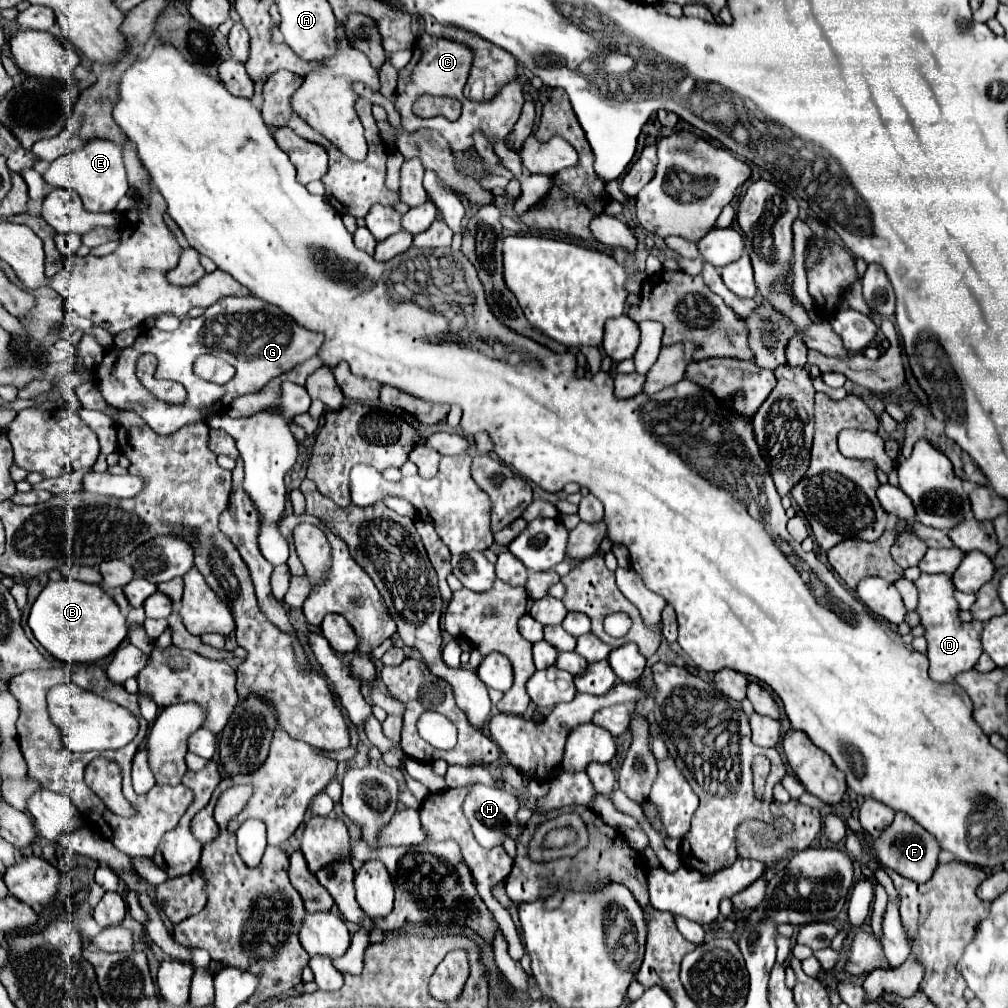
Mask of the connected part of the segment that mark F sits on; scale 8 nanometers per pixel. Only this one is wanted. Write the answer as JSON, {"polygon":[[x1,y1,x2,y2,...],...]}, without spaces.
{"polygon":[[896,813,896,819,894,823,890,825,890,829,886,829,876,841,874,841,874,847,876,847,876,853,880,857,880,861,894,869,896,873,916,881,916,883,926,883,936,865,938,865,938,853,940,853,940,847,936,843,936,839,924,829,920,827,912,817,904,815,904,813]]}

